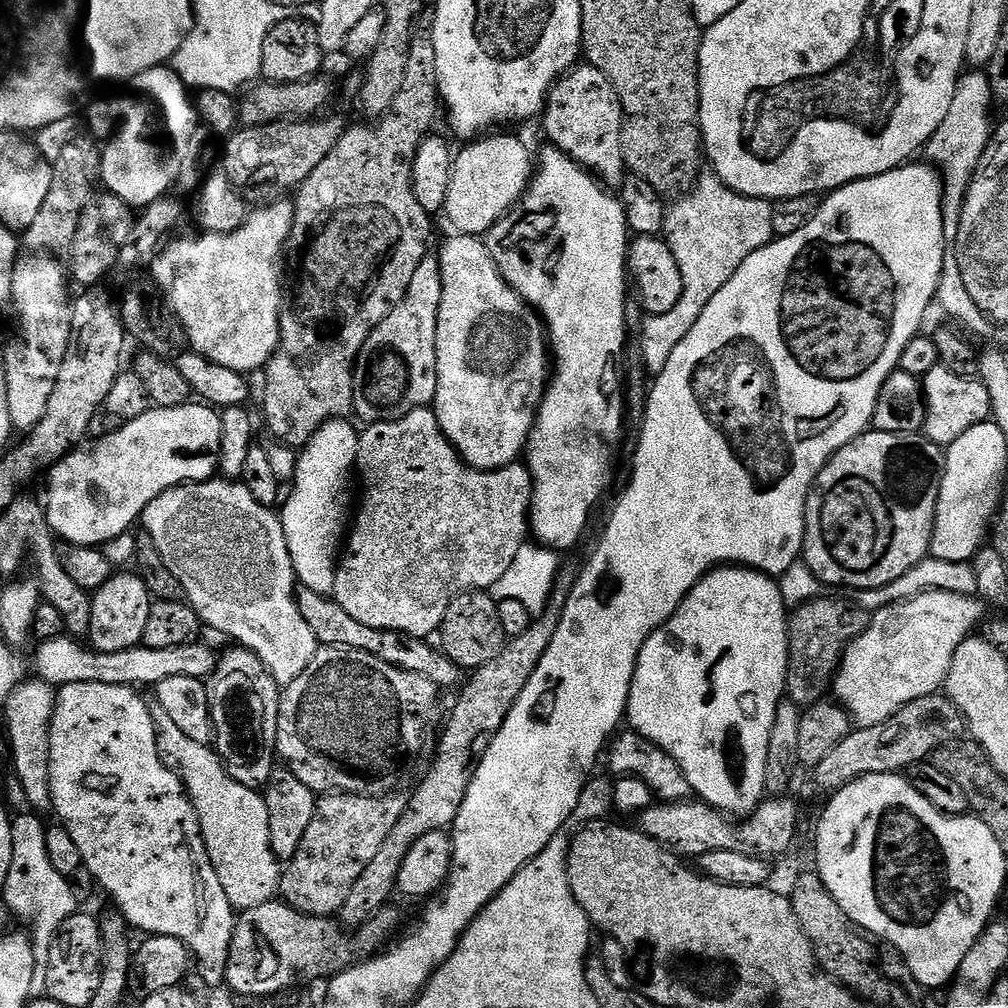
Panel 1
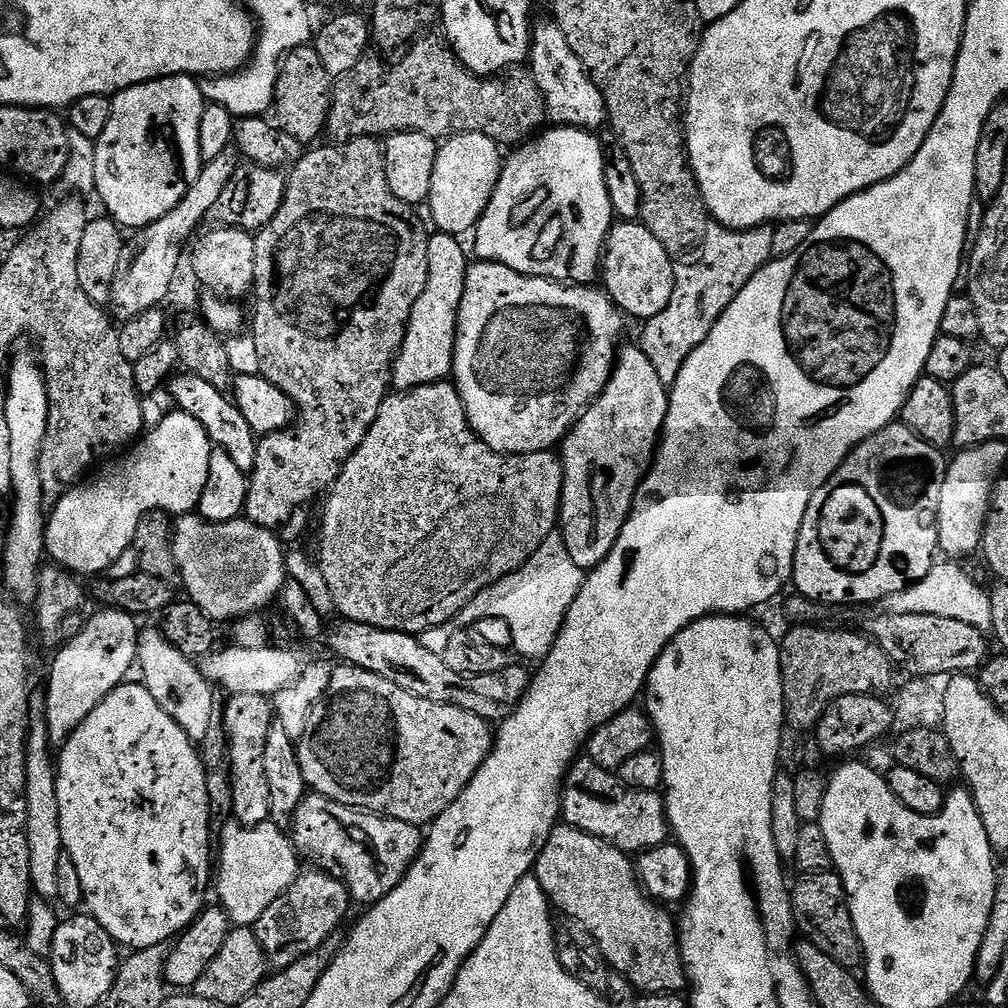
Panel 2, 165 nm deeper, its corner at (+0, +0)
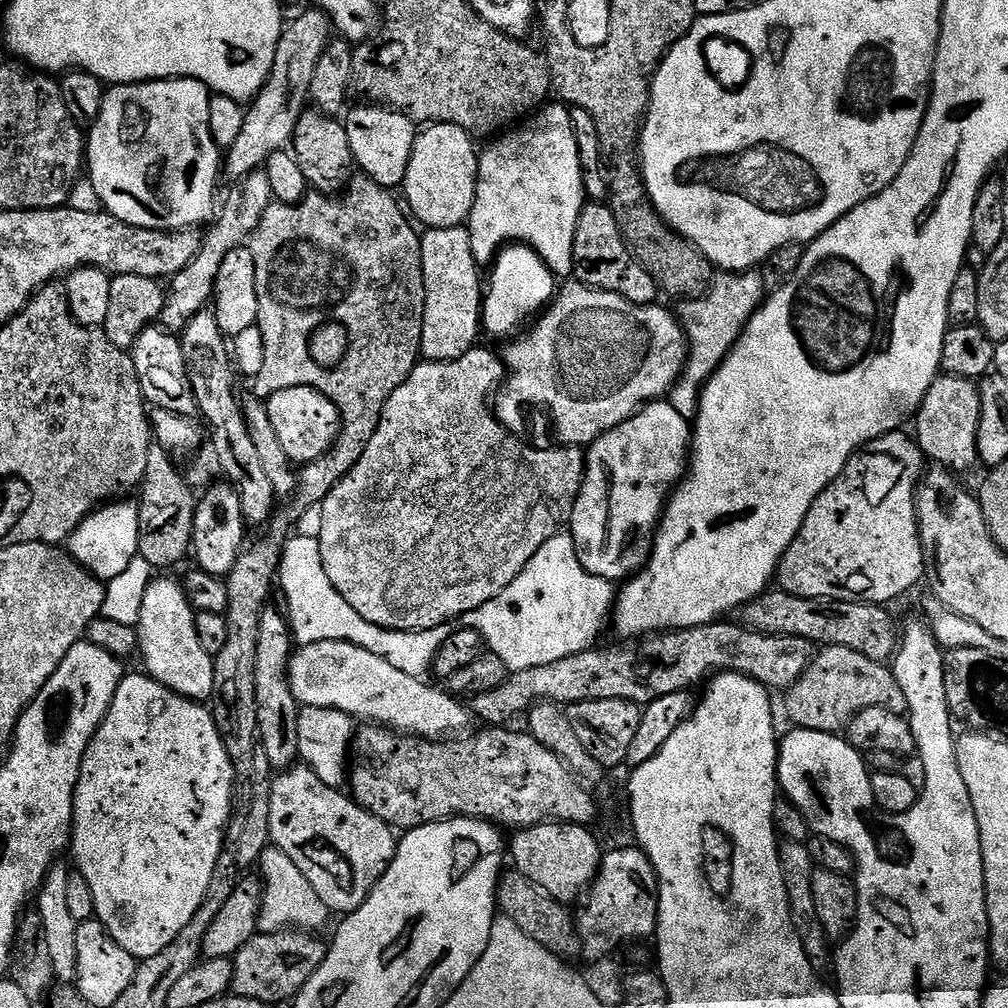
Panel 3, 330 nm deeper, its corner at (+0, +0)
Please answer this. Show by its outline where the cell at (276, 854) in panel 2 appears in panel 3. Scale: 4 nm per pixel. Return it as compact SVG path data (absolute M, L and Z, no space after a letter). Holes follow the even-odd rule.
M269 846L260 856L258 870L262 872L260 878L264 885L257 928L259 933L276 933L294 929L307 932L321 931L320 928L324 927L330 919L328 908L318 898L309 879L280 848Z

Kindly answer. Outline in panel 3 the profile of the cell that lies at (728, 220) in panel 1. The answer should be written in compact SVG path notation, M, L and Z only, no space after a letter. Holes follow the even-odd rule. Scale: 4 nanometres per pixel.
M759 271L729 272L720 274L712 281L712 289L697 300L683 301L679 306L678 319L688 338L688 363L670 393L670 402L682 418L695 421L700 413L700 396L708 379L716 373L718 366L743 334L744 327L766 299L764 280Z

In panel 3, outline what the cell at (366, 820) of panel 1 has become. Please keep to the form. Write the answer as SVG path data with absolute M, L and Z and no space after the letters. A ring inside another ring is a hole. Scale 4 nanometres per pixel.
M301 930L257 934L232 960L231 991L266 1006L291 1001L324 961L326 944L318 937Z

